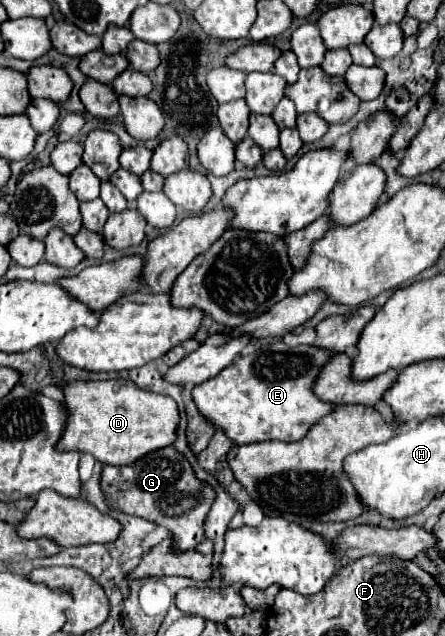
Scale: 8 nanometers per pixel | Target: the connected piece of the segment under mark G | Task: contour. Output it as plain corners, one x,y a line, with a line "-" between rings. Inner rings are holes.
172,446
144,454
130,466
104,466
100,488
106,504
130,516
140,516
158,526
164,526
174,538
174,550
192,550
204,540
204,518
212,506
214,490
206,482
194,478
188,460

